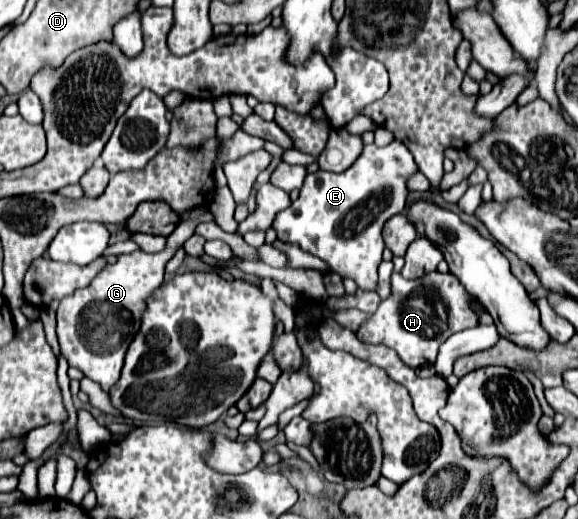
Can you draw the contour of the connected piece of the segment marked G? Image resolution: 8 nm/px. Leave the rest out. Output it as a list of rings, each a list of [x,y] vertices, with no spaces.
[[[211,209],[195,219],[181,221],[179,227],[167,237],[163,251],[145,253],[139,249],[129,255],[117,255],[117,261],[113,265],[105,265],[105,269],[101,269],[101,273],[97,273],[97,277],[85,289],[77,289],[69,297],[61,299],[57,309],[57,339],[61,355],[65,355],[71,367],[81,369],[85,377],[99,383],[105,393],[109,393],[119,379],[125,351],[139,331],[145,299],[163,283],[165,265],[179,247],[175,239],[187,241],[195,233],[195,227],[205,221],[213,221]]]

